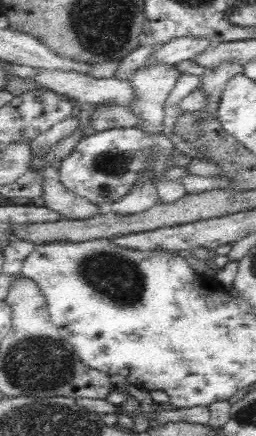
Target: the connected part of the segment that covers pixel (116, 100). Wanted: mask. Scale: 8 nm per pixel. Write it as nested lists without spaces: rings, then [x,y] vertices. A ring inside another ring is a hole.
[[[40,69],[39,74],[32,78],[42,86],[58,94],[74,99],[75,103],[112,104],[126,107],[136,101],[136,90],[132,88],[129,79],[110,76],[96,78],[82,75],[75,71],[56,71],[55,69]]]

